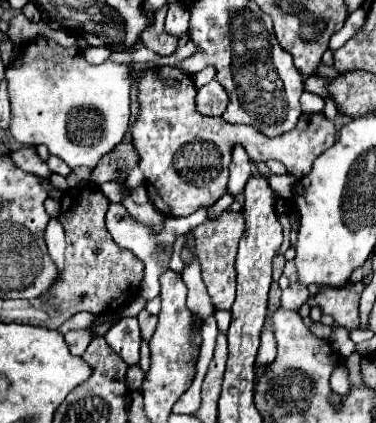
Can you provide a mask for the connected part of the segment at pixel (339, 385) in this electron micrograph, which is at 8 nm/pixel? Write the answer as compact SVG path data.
M339 363L330 377L331 389L340 395L347 395L351 390L348 376L348 369L343 363Z

